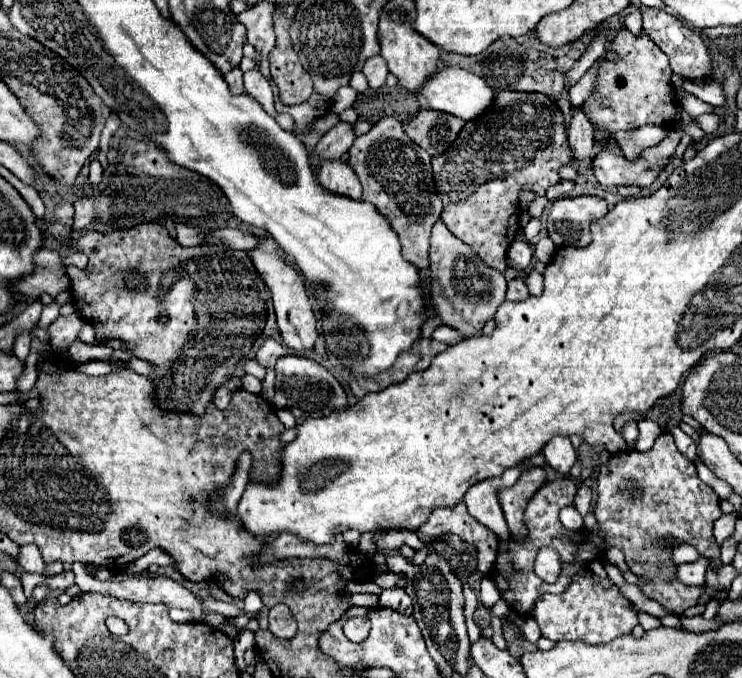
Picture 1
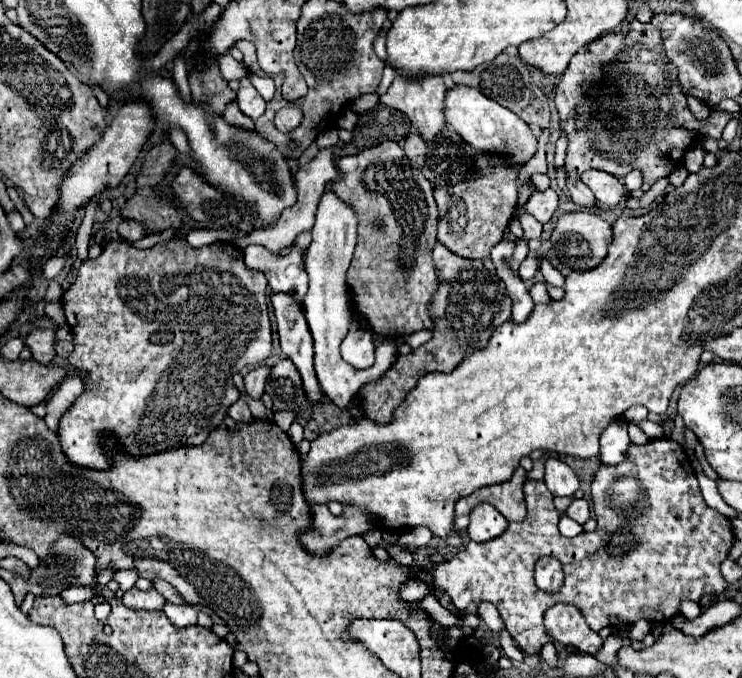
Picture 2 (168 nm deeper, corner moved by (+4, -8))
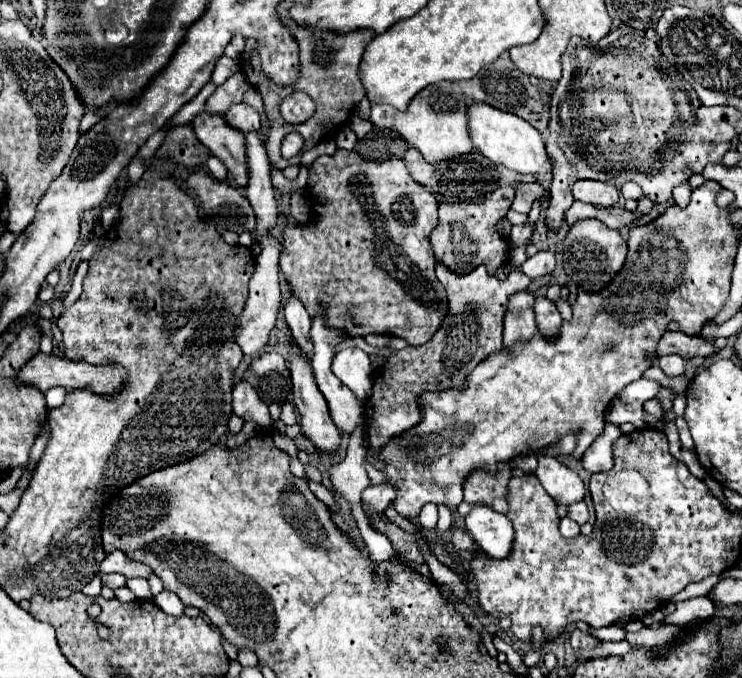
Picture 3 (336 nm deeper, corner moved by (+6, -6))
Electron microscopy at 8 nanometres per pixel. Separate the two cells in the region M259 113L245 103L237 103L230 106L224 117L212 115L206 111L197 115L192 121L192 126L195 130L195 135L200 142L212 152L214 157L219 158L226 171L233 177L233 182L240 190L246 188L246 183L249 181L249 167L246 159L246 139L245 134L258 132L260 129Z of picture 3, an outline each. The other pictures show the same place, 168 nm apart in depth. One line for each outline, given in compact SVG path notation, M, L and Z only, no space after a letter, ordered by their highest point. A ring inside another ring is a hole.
M237 103L230 106L229 111L225 113L224 117L226 124L245 135L260 130L259 115L260 114L249 105Z
M206 111L194 118L192 126L200 142L223 162L226 171L232 175L232 184L240 190L245 189L249 167L244 134L226 124L225 117Z

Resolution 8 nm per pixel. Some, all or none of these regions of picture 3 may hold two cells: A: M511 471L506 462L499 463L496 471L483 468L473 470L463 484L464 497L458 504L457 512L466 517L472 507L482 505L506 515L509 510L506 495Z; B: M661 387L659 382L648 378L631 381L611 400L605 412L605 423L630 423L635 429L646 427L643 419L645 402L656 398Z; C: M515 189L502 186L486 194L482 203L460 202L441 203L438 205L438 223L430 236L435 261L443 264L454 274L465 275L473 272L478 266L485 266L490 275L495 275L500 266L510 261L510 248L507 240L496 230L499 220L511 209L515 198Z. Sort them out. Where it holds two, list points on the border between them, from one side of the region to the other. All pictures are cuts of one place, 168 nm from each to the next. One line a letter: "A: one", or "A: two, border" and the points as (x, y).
A: one
B: one
C: one

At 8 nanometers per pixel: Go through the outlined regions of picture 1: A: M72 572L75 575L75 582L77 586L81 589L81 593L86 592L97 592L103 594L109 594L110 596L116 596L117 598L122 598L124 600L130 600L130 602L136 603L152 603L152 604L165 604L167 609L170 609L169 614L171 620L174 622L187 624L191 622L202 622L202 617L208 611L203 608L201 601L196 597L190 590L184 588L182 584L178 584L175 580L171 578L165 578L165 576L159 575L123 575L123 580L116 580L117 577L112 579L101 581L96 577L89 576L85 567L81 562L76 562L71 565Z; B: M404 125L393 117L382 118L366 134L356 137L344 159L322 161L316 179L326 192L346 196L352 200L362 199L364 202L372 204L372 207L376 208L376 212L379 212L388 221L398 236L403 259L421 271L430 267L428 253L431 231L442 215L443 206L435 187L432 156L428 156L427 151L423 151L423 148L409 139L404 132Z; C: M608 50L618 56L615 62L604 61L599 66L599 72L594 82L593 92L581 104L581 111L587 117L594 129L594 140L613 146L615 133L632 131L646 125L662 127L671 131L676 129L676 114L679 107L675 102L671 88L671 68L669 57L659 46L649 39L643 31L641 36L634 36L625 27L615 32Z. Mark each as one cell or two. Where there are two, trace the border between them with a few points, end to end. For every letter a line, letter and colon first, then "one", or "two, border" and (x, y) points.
A: two, border (170, 609), (188, 609), (196, 621)
B: two, border (344, 159), (360, 184), (362, 198)
C: one

